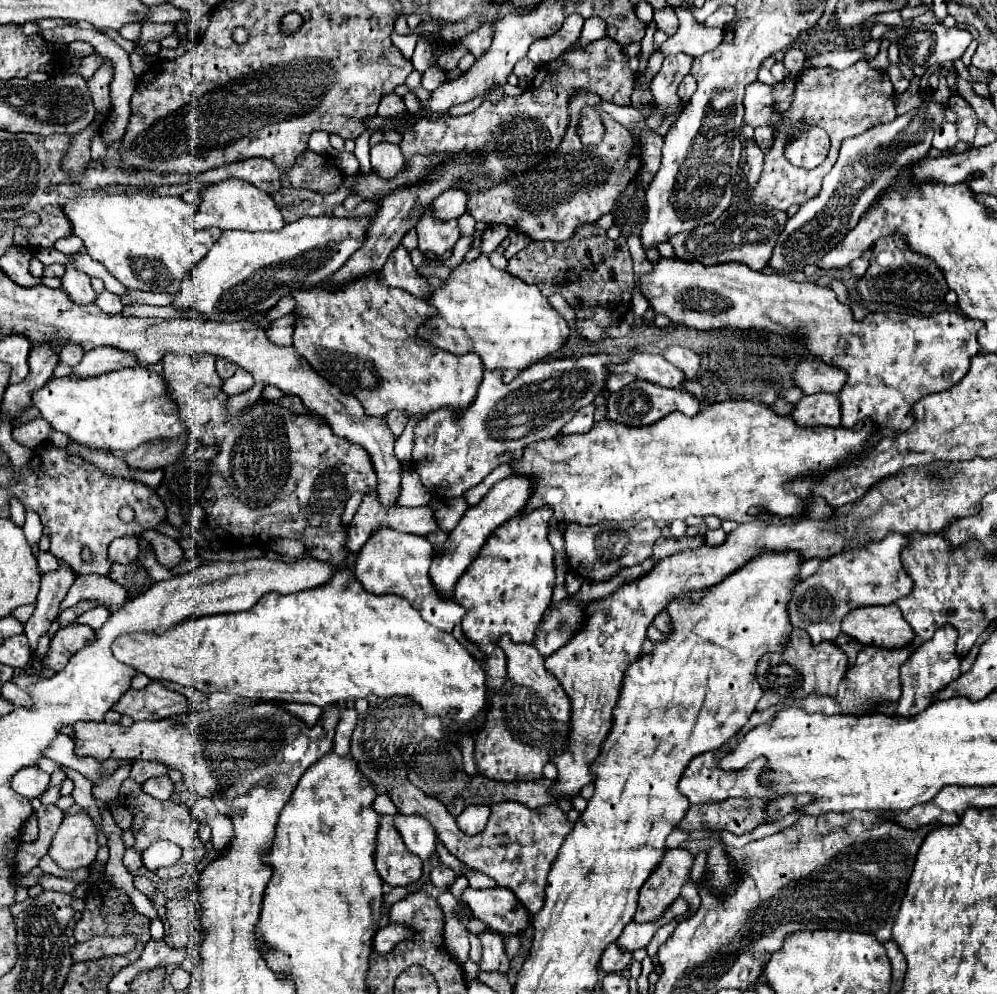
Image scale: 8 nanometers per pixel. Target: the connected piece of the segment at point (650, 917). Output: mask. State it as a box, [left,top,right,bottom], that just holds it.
[634,849,694,923]

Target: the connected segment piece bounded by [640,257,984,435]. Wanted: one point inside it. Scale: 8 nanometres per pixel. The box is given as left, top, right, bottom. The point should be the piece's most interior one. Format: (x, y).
(893, 360)

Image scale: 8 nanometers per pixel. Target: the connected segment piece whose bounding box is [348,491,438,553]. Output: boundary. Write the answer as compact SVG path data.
M373 491L364 495L362 505L350 523L348 531L350 553L358 553L362 545L368 541L368 537L374 533L374 529L382 527L416 533L422 537L426 537L432 531L438 531L438 523L430 505L413 508L399 505L382 507L378 503L377 492Z

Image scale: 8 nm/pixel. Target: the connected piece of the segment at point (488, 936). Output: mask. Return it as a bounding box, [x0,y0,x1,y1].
[478,929,510,973]

